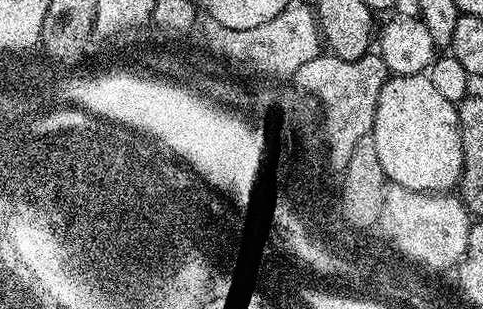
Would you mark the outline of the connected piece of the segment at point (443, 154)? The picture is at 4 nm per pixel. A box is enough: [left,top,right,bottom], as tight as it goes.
[371,74,463,194]

